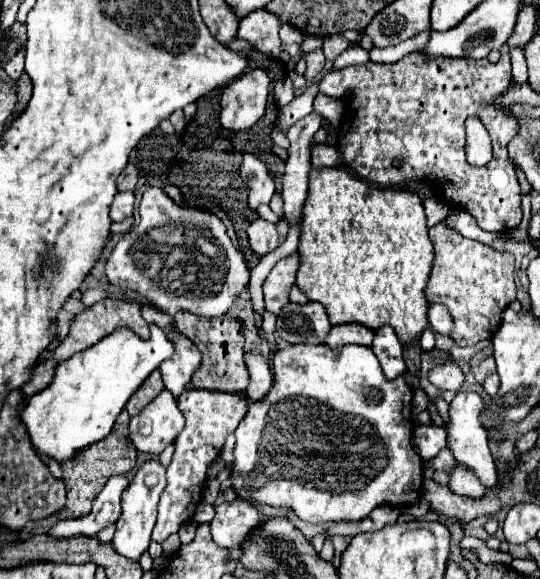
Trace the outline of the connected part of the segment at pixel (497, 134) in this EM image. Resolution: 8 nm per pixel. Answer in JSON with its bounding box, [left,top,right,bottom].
[319,52,521,232]

